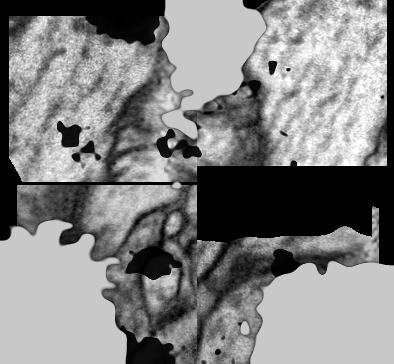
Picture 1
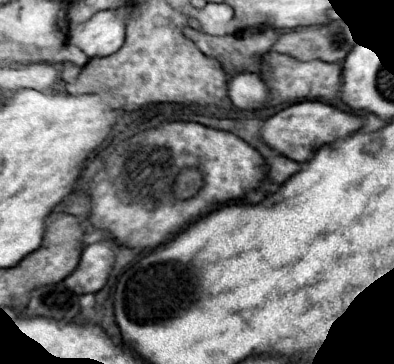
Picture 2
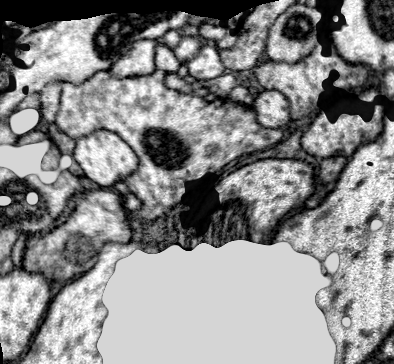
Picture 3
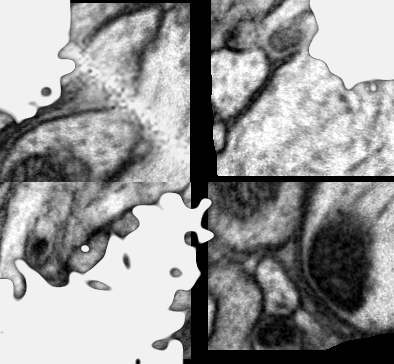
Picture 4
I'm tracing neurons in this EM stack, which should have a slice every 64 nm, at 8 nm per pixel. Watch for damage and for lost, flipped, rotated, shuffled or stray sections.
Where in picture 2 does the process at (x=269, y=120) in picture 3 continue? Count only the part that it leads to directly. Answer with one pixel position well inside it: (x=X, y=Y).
(x=247, y=92)

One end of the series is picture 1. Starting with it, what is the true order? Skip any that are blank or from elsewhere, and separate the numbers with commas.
1, 2, 4, 3

